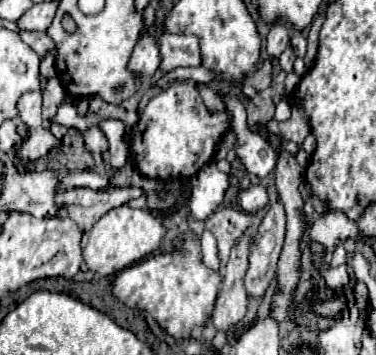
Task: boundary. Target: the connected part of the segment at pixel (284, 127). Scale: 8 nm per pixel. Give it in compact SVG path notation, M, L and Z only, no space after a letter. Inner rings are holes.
M293 105L293 115L279 123L279 121L269 121L269 133L281 137L281 139L289 139L289 141L295 141L297 145L303 143L303 139L311 133L309 129L309 123L307 123L307 115L303 111L301 105Z

